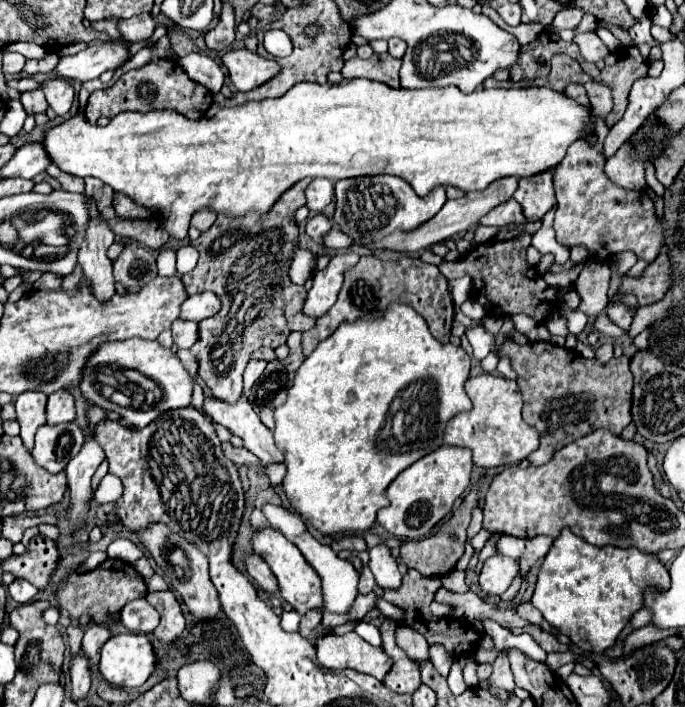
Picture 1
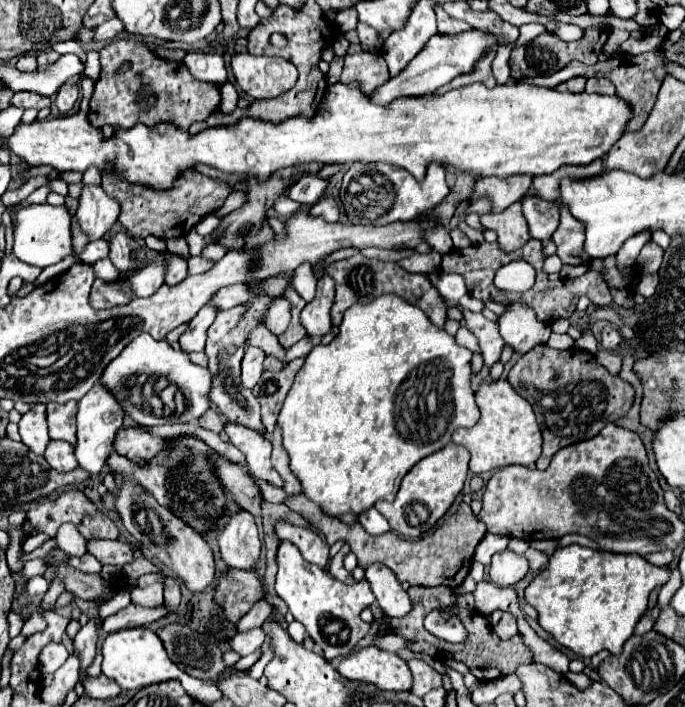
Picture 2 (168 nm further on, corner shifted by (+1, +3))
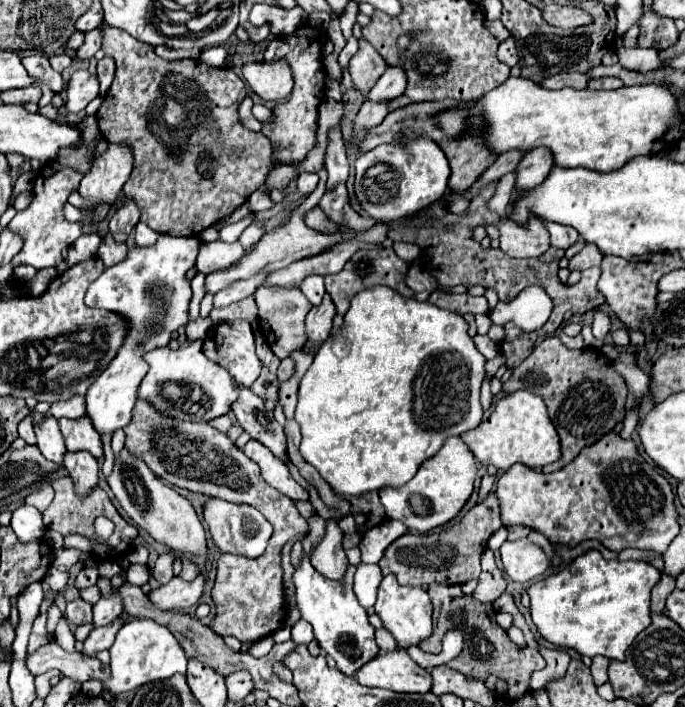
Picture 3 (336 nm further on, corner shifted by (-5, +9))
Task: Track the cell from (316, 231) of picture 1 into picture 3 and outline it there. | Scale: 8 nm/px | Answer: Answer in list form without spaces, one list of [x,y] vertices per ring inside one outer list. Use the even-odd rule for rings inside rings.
[[[336,127],[328,133],[328,149],[324,165],[328,169],[328,189],[348,179],[348,157],[346,157],[346,143],[342,137],[342,129]]]

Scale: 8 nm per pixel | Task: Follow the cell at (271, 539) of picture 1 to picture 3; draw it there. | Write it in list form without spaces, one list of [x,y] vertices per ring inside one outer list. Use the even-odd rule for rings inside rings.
[[[306,557],[302,559],[300,567],[294,571],[296,607],[300,609],[302,619],[314,627],[314,637],[318,645],[336,661],[338,669],[348,677],[354,677],[362,665],[366,665],[380,653],[374,641],[374,627],[368,623],[366,609],[358,603],[352,591],[354,571],[356,569],[350,565],[344,581],[338,583],[322,577]]]

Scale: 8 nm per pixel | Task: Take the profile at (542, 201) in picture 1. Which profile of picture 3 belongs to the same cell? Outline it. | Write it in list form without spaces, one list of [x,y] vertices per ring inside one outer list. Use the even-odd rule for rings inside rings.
[[[544,223],[544,225],[550,231],[552,247],[558,247],[558,249],[566,251],[568,247],[572,247],[580,239],[580,235],[570,227],[562,227],[562,225],[556,225],[556,223]]]

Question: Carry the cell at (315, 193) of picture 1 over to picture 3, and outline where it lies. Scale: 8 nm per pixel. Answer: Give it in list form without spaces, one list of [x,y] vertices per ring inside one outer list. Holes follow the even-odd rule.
[[[300,173],[298,177],[298,191],[304,193],[312,193],[318,185],[318,175],[316,173]]]

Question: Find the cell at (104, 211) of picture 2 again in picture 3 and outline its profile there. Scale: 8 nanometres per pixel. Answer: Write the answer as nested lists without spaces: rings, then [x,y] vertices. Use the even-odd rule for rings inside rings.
[[[108,143],[106,151],[94,157],[92,169],[84,175],[80,183],[80,195],[92,203],[104,201],[108,205],[116,203],[124,183],[132,173],[134,157],[130,147]]]

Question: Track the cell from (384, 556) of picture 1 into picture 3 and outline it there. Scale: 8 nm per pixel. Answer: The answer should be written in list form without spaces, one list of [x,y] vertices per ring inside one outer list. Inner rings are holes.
[[[386,575],[378,589],[378,599],[374,603],[374,613],[382,619],[386,631],[390,631],[396,639],[398,649],[408,649],[412,645],[420,645],[424,639],[432,635],[432,603],[426,589],[408,589],[398,585],[394,575]]]

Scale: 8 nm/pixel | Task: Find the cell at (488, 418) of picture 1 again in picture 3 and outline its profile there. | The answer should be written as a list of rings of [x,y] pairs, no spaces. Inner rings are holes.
[[[516,391],[512,395],[500,397],[490,417],[484,419],[476,429],[462,435],[462,439],[482,465],[494,465],[502,473],[508,471],[514,463],[522,463],[530,469],[542,469],[544,465],[562,457],[560,437],[548,417],[546,403],[528,391]]]

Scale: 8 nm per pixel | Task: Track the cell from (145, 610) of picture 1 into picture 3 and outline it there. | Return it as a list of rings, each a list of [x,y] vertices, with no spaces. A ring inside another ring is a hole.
[[[162,553],[162,555],[156,559],[156,565],[154,565],[154,569],[152,569],[154,579],[160,581],[162,585],[168,583],[168,581],[172,579],[172,563],[174,563],[174,561],[176,561],[174,555],[170,555],[170,553]]]

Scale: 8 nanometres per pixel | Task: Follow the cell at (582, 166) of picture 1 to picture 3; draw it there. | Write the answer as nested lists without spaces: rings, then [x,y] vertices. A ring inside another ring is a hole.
[[[586,243],[586,247],[570,259],[568,269],[570,271],[584,271],[584,269],[590,269],[590,267],[600,266],[602,259],[603,255],[598,247],[592,243]]]

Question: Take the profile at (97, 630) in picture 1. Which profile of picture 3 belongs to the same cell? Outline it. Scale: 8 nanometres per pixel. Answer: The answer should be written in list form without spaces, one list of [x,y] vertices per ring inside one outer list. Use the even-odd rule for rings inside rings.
[[[198,575],[194,581],[184,581],[180,577],[174,577],[170,583],[150,591],[150,601],[160,609],[186,609],[192,605],[198,605],[202,593],[204,593],[206,577]]]

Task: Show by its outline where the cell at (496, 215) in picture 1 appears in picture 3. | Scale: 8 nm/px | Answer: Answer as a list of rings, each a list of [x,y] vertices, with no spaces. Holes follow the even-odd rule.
[[[502,219],[498,223],[500,229],[500,249],[518,259],[528,259],[528,257],[540,257],[548,251],[550,247],[550,233],[538,219],[530,223],[530,231],[524,227],[514,227],[510,219]]]

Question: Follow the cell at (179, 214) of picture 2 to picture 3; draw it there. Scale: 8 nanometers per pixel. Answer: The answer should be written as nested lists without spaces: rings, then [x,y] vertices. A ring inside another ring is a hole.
[[[106,23],[100,25],[102,29],[102,49],[108,57],[112,57],[116,61],[116,77],[112,81],[112,87],[108,91],[108,97],[104,99],[96,121],[100,127],[100,133],[106,141],[110,143],[126,143],[132,147],[134,151],[134,171],[130,175],[130,179],[124,185],[124,195],[132,197],[138,207],[142,207],[142,223],[146,223],[150,229],[158,231],[158,233],[168,233],[172,237],[190,237],[196,233],[202,233],[204,229],[216,225],[218,221],[222,221],[226,215],[230,215],[232,211],[236,211],[242,203],[248,201],[248,197],[260,187],[264,185],[268,173],[274,169],[274,159],[272,159],[272,143],[266,135],[262,133],[254,133],[250,129],[246,129],[238,117],[238,107],[246,97],[246,85],[244,81],[228,67],[208,67],[202,61],[194,61],[194,59],[176,59],[176,61],[166,61],[162,57],[158,57],[154,53],[154,49],[150,45],[138,43],[138,39],[134,39],[132,35],[126,35],[126,31],[118,31]]]

